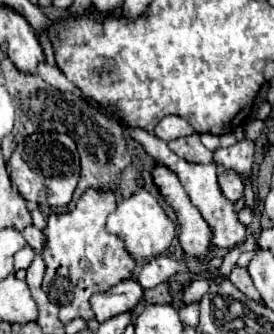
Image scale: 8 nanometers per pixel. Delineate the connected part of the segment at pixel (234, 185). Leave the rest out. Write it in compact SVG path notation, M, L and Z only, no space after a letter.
M228 170L228 172L220 172L218 174L218 186L222 190L222 194L232 202L236 204L240 198L242 198L242 180L240 176L234 172L234 170Z

